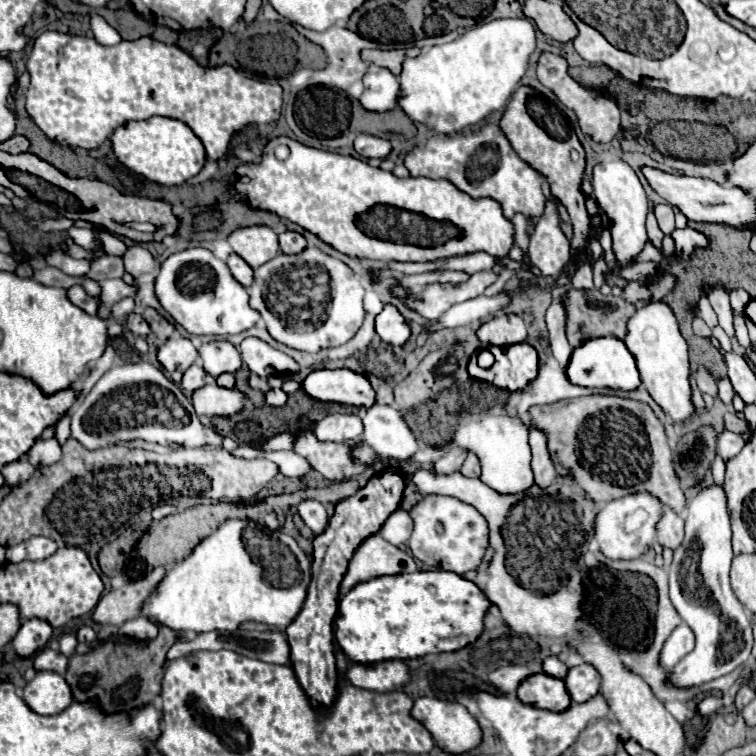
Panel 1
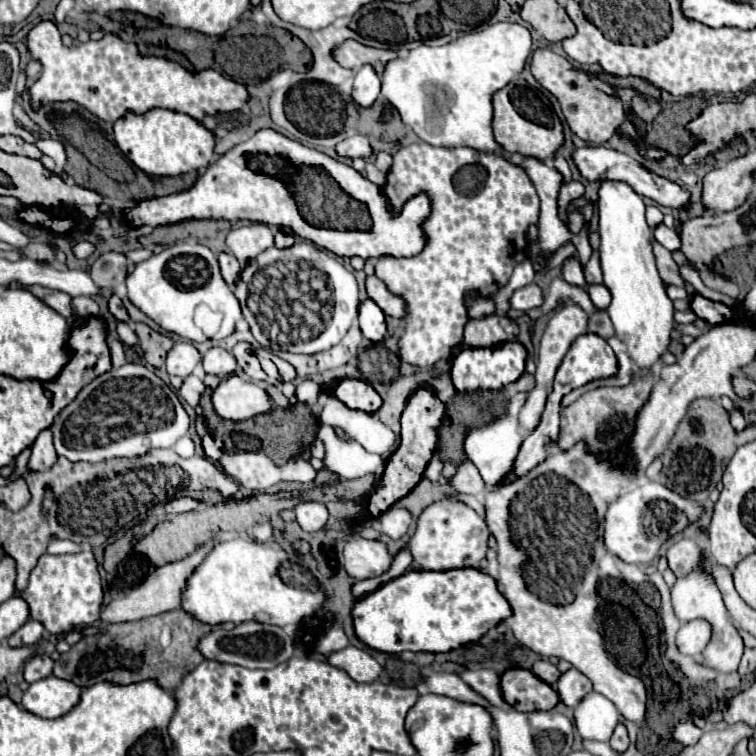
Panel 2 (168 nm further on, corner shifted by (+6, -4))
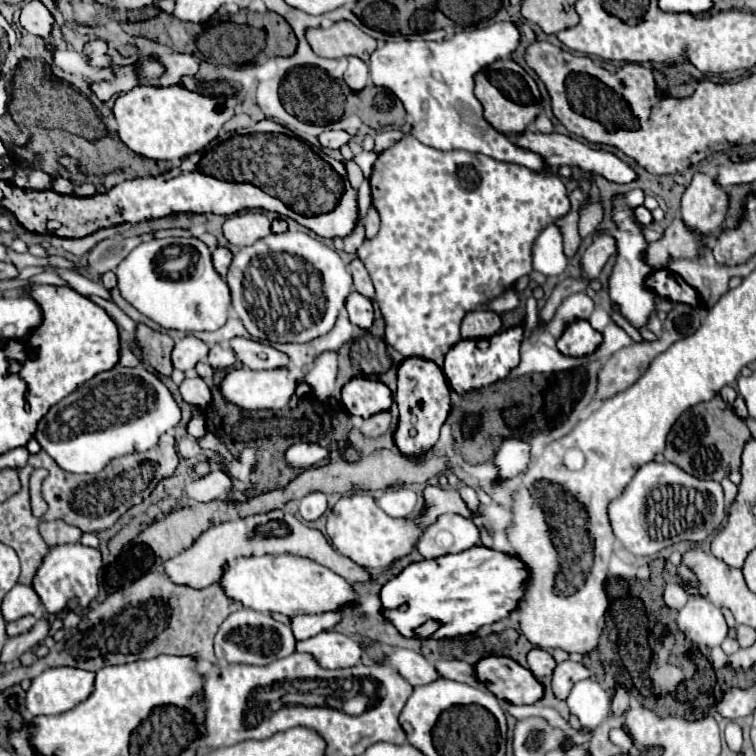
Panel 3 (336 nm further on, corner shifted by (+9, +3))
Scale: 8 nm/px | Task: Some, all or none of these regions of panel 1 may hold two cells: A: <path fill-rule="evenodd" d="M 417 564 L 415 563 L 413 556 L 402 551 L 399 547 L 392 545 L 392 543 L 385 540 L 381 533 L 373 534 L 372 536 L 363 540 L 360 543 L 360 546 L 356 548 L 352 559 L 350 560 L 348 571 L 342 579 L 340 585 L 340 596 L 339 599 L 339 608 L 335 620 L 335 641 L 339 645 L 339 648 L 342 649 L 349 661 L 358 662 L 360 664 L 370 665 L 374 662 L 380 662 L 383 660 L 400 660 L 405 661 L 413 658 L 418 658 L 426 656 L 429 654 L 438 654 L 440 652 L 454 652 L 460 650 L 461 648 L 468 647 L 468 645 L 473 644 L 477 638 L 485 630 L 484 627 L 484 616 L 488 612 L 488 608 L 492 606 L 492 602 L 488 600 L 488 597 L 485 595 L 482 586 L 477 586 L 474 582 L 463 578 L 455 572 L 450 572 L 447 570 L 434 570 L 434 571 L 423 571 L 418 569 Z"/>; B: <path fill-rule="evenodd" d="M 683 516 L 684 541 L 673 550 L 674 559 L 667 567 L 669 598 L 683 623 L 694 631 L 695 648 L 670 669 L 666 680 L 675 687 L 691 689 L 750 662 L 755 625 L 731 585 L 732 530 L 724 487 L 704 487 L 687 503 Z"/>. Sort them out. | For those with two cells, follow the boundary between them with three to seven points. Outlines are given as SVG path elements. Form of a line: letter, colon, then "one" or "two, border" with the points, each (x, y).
A: two, border (417, 568), (411, 572), (379, 575), (367, 581), (361, 581), (342, 594)
B: one

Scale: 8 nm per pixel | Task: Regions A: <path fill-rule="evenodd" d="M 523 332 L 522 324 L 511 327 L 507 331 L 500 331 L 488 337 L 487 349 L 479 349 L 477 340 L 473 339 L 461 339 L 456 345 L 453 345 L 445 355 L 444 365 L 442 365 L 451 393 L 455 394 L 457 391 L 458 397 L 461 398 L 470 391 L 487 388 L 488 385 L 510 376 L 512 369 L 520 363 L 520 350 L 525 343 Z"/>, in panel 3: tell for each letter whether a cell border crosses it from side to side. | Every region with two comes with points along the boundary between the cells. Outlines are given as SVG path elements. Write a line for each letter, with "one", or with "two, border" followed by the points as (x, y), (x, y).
A: one

